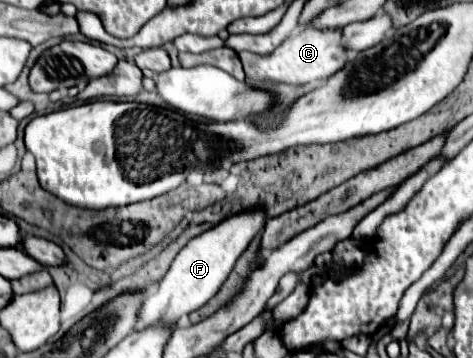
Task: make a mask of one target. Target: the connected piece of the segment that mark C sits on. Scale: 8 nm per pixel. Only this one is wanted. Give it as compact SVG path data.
M307 26L303 30L297 30L293 36L285 38L281 46L277 46L267 56L259 56L253 52L239 52L239 58L243 60L245 74L251 82L277 80L289 84L317 84L321 80L327 80L331 74L339 72L343 64L347 64L347 50L341 40L341 28L321 30Z

